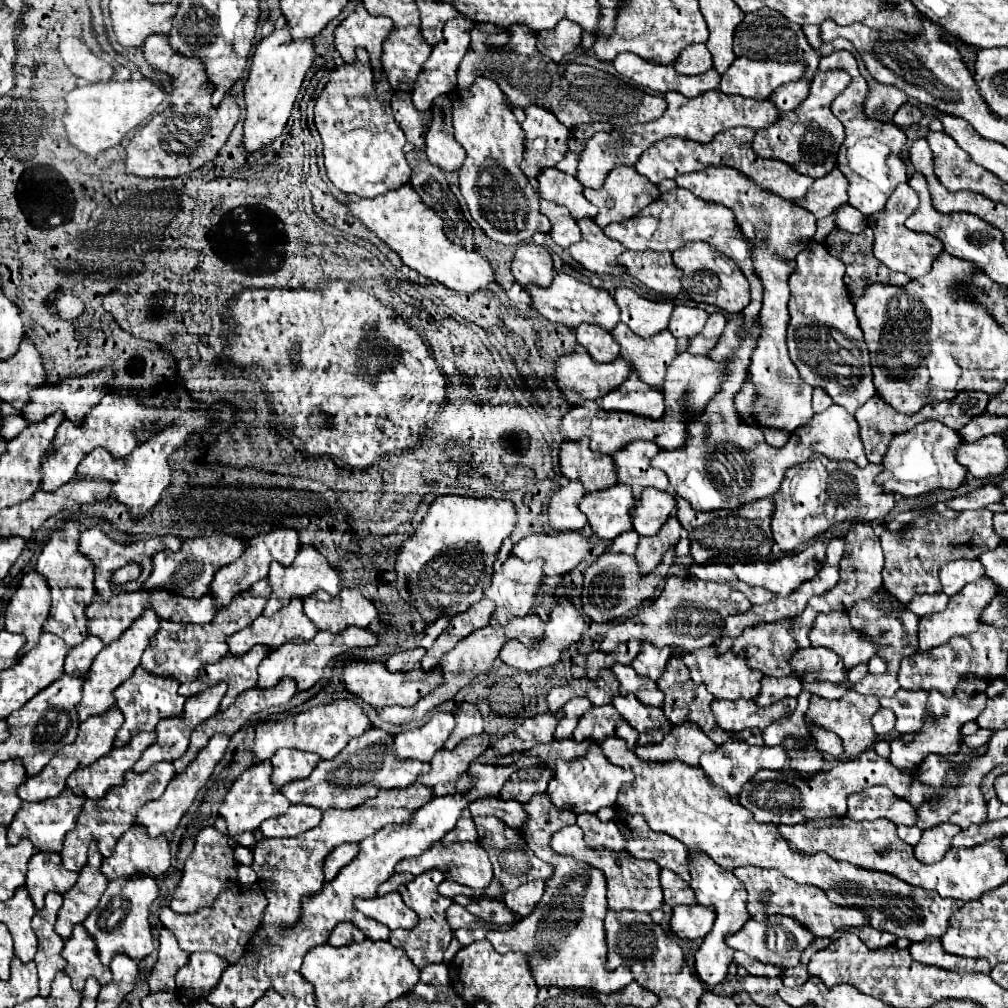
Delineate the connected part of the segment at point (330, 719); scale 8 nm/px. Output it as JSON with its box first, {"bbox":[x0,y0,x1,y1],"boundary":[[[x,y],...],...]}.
{"bbox":[255,700,369,762],"boundary":[[[335,700],[325,706],[317,706],[311,710],[305,710],[301,714],[295,714],[289,720],[279,722],[261,722],[255,728],[255,762],[269,760],[279,748],[297,748],[319,754],[323,760],[335,758],[351,738],[361,736],[369,726],[369,720],[365,712],[353,702],[353,700]]]}

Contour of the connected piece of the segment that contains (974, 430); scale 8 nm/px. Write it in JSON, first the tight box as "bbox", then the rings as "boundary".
{"bbox":[957,412,1005,442],"boundary":[[[983,412],[979,416],[975,416],[967,426],[963,426],[961,430],[957,430],[957,434],[961,436],[961,440],[965,442],[973,442],[973,440],[979,440],[981,436],[987,436],[987,434],[997,434],[1001,430],[1005,430],[1005,418],[999,418],[995,414],[989,414],[989,412]]]}

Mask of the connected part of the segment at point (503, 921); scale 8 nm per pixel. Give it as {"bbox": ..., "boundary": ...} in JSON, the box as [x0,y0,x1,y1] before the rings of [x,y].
{"bbox":[467,896,515,926],"boundary":[[[479,896],[475,904],[469,904],[467,910],[471,914],[475,914],[477,918],[489,922],[489,924],[497,924],[497,926],[509,926],[515,922],[515,914],[509,912],[503,904],[503,898],[491,898],[491,896]]]}

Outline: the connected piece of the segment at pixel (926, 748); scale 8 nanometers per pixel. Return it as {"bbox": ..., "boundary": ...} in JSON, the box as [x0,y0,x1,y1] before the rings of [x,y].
{"bbox":[891,674,987,770],"boundary":[[[969,674],[965,676],[965,680],[961,680],[961,684],[957,684],[955,692],[951,698],[945,698],[943,694],[939,694],[937,690],[929,692],[929,700],[927,700],[927,722],[919,732],[913,734],[903,734],[899,738],[895,738],[891,742],[891,762],[895,768],[899,770],[915,770],[917,764],[921,764],[921,760],[929,754],[957,754],[961,750],[961,726],[969,720],[975,720],[981,710],[985,708],[985,694],[987,682]]]}

